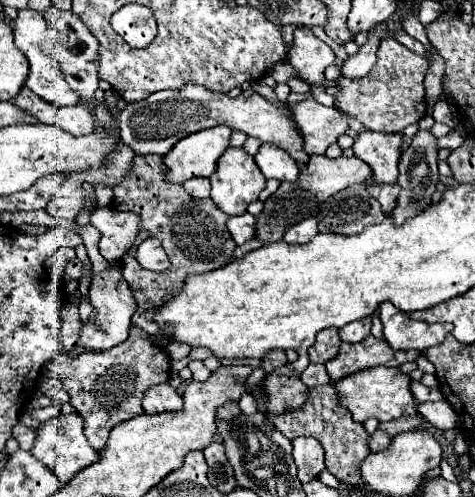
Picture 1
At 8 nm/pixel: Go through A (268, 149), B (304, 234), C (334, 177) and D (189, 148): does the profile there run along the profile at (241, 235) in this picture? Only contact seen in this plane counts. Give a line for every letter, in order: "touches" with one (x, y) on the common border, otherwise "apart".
A: apart
B: apart
C: touches (254, 227)
D: apart

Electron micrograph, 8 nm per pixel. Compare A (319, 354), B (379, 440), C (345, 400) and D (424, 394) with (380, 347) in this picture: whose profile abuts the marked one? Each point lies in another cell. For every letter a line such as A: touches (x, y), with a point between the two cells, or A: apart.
A: touches (336, 354)
B: apart
C: touches (364, 369)
D: apart

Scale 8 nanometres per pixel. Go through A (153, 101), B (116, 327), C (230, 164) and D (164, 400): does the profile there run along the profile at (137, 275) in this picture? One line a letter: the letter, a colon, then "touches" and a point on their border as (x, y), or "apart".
A: touches (149, 154)
B: touches (130, 287)
C: touches (218, 207)
D: apart

